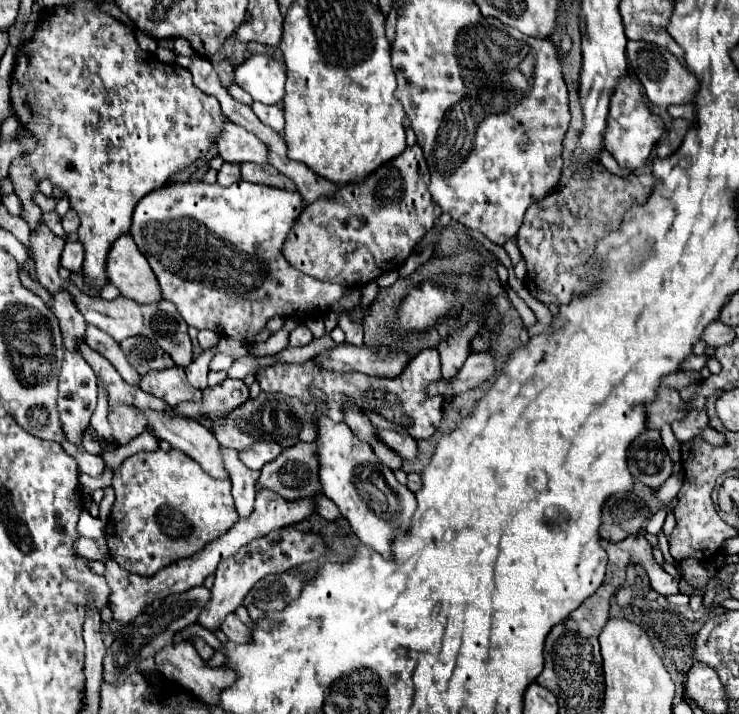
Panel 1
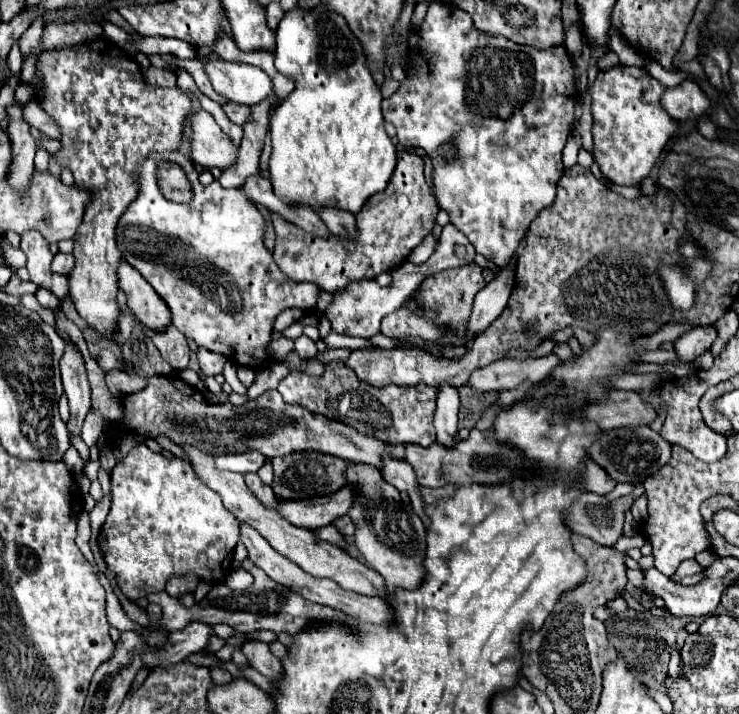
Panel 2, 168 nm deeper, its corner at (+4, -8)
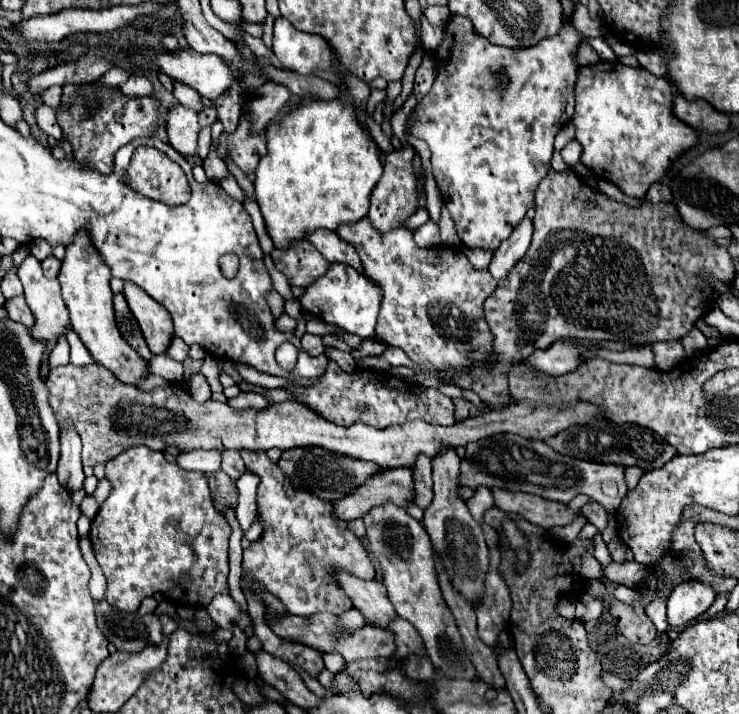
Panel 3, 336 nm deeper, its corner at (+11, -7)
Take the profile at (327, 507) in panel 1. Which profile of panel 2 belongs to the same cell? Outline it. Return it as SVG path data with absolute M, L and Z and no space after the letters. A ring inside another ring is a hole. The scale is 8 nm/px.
M347 516L337 518L333 524L337 526L337 530L339 530L343 536L353 536L353 534L355 534L355 524L353 524L353 520L347 518Z

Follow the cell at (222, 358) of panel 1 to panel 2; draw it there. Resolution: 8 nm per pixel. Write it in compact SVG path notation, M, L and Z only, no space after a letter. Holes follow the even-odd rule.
M227 362L225 370L223 370L223 376L225 376L225 380L231 384L233 392L237 392L237 394L247 394L247 388L245 388L245 386L239 382L239 378L237 378L237 368L235 368L233 362Z

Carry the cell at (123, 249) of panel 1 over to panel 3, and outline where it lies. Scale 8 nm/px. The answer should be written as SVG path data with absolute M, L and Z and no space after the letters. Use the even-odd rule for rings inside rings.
M130 281L124 283L122 293L144 333L144 339L146 339L150 351L154 355L164 353L174 335L172 317L168 317L168 311L162 305L156 305L156 301L152 301L152 297L148 297L138 285L132 285Z

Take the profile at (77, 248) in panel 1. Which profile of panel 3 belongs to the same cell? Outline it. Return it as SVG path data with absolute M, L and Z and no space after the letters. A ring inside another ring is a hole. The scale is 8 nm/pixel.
M46 257L44 261L42 261L42 269L44 269L44 275L46 277L50 277L50 279L54 279L56 275L58 275L58 269L60 269L60 261L56 259L56 257Z

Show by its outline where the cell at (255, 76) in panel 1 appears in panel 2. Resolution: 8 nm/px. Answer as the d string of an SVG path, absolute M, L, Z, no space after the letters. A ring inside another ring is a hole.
M209 60L205 64L205 74L209 76L217 94L237 104L253 106L273 94L273 86L267 74L251 64Z

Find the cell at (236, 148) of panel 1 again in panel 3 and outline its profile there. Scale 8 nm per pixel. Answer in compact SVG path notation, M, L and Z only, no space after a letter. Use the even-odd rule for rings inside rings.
M176 105L170 109L168 117L168 137L172 147L184 157L194 157L198 153L198 113L190 107Z

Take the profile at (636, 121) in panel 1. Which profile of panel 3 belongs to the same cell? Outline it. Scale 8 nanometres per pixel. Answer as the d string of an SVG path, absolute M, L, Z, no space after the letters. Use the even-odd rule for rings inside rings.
M600 61L596 65L586 65L578 69L576 81L576 111L572 123L576 127L576 141L582 145L582 163L592 169L598 179L606 179L620 187L630 197L644 197L648 187L658 181L668 165L684 151L698 143L696 131L676 117L672 117L670 83L664 77L656 77L646 69L626 67L622 63Z

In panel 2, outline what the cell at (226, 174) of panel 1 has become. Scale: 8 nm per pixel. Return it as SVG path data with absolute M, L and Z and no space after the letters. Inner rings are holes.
M277 94L265 98L257 106L251 108L249 120L243 124L243 142L239 147L239 154L235 165L229 170L223 170L219 184L223 188L241 188L246 178L259 174L259 156L265 144L267 128L269 128L269 114L279 104Z

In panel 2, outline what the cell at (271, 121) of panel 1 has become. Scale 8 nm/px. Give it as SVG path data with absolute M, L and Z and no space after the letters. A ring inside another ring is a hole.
M225 102L221 108L227 114L227 118L235 124L245 124L245 120L249 118L249 106L235 104L235 102Z

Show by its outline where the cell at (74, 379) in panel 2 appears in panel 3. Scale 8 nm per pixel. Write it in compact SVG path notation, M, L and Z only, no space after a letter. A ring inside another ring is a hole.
M72 425L62 427L60 429L60 461L58 461L56 475L68 491L82 489L84 473L82 473L80 449L82 445L80 445L80 435L76 433L76 429Z

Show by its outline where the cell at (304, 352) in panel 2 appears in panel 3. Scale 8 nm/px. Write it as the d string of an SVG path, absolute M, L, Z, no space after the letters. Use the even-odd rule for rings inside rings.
M304 335L302 339L300 339L300 343L302 343L302 349L308 353L308 355L320 355L320 353L324 353L324 345L322 345L322 341L320 341L320 337L318 335Z

